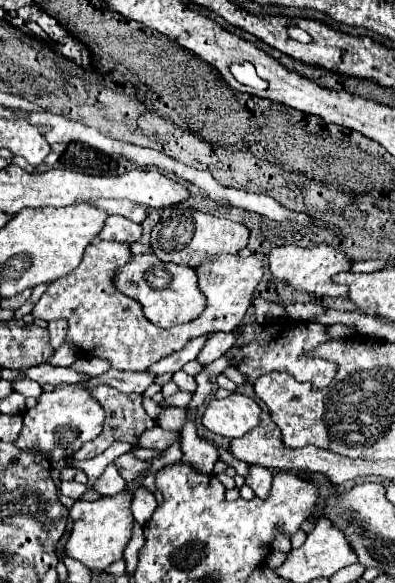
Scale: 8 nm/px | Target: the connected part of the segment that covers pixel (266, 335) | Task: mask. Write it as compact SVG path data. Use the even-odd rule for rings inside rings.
M279 319L271 323L247 323L243 325L243 333L237 339L237 343L227 351L231 365L237 367L243 375L249 377L253 383L257 377L271 373L271 371L287 371L297 381L309 381L315 385L315 389L327 387L337 371L335 363L329 363L325 359L311 359L307 357L309 351L313 351L317 345L329 341L329 335L325 333L325 325L311 323L311 321L289 321Z

